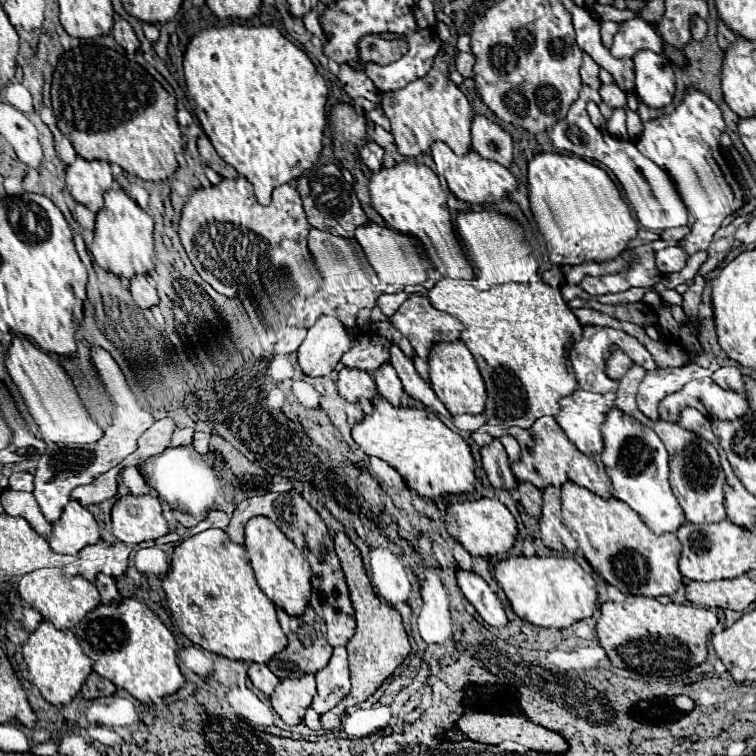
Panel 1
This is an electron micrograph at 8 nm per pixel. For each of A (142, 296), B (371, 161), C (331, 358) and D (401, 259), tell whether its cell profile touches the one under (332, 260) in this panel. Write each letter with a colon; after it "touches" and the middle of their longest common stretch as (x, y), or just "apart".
A: apart
B: apart
C: touches (341, 322)
D: touches (364, 253)

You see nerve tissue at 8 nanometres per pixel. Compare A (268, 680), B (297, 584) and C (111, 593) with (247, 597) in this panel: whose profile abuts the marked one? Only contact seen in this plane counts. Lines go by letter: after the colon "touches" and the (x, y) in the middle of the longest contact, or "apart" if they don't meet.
A: touches (258, 662)
B: touches (256, 579)
C: apart

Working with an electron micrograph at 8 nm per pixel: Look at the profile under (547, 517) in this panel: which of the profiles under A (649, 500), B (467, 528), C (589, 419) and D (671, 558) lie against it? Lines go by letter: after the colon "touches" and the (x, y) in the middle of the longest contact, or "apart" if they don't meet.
A: apart
B: apart
C: apart
D: touches (564, 523)

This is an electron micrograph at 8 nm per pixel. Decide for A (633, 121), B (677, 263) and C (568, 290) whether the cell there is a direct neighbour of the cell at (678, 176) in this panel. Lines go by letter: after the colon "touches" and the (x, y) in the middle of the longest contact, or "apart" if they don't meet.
A: touches (640, 133)
B: touches (683, 250)
C: apart

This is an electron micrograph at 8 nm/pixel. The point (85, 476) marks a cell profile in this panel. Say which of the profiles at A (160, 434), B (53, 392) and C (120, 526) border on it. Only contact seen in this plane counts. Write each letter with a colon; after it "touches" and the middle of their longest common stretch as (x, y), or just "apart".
A: touches (137, 442)
B: touches (96, 440)
C: apart

